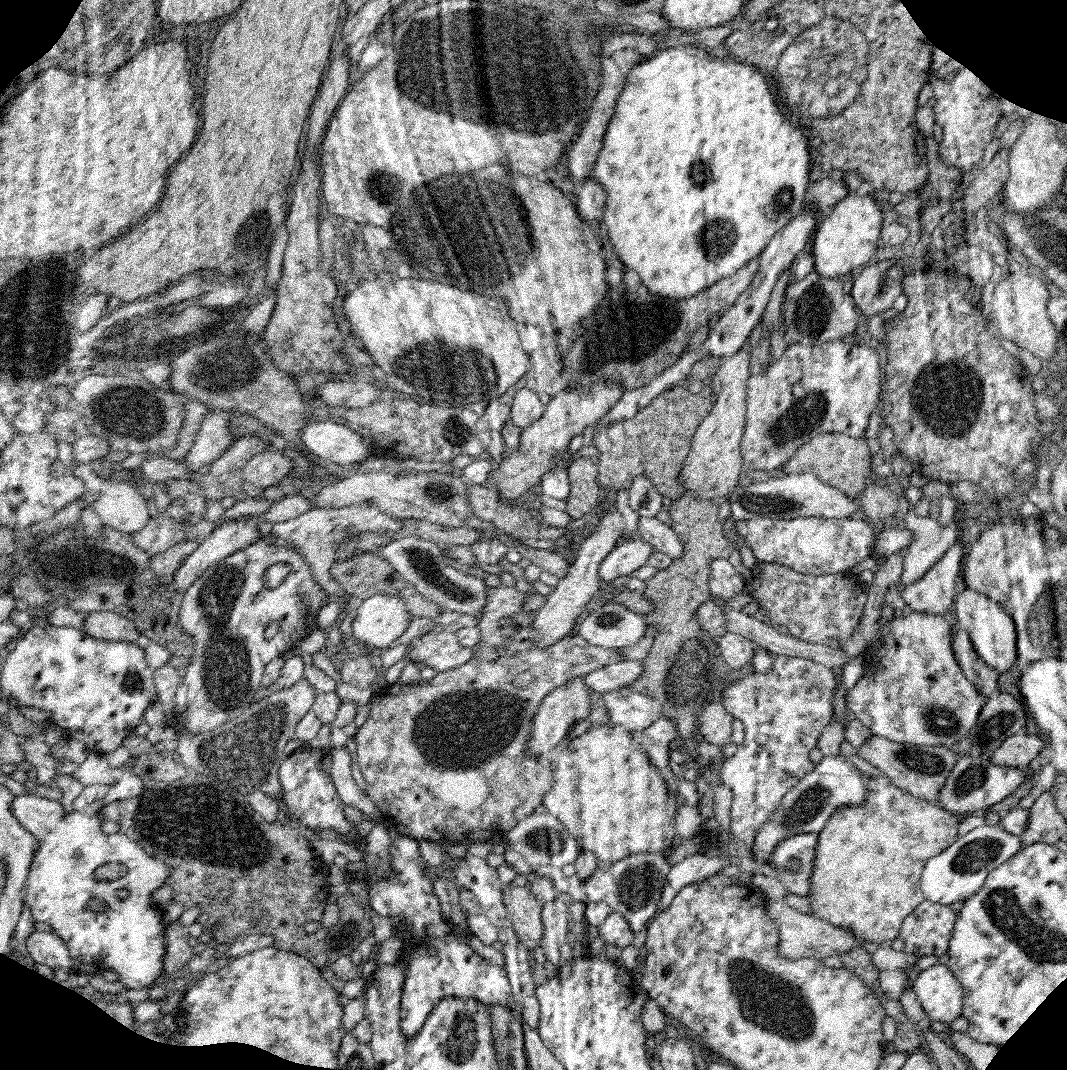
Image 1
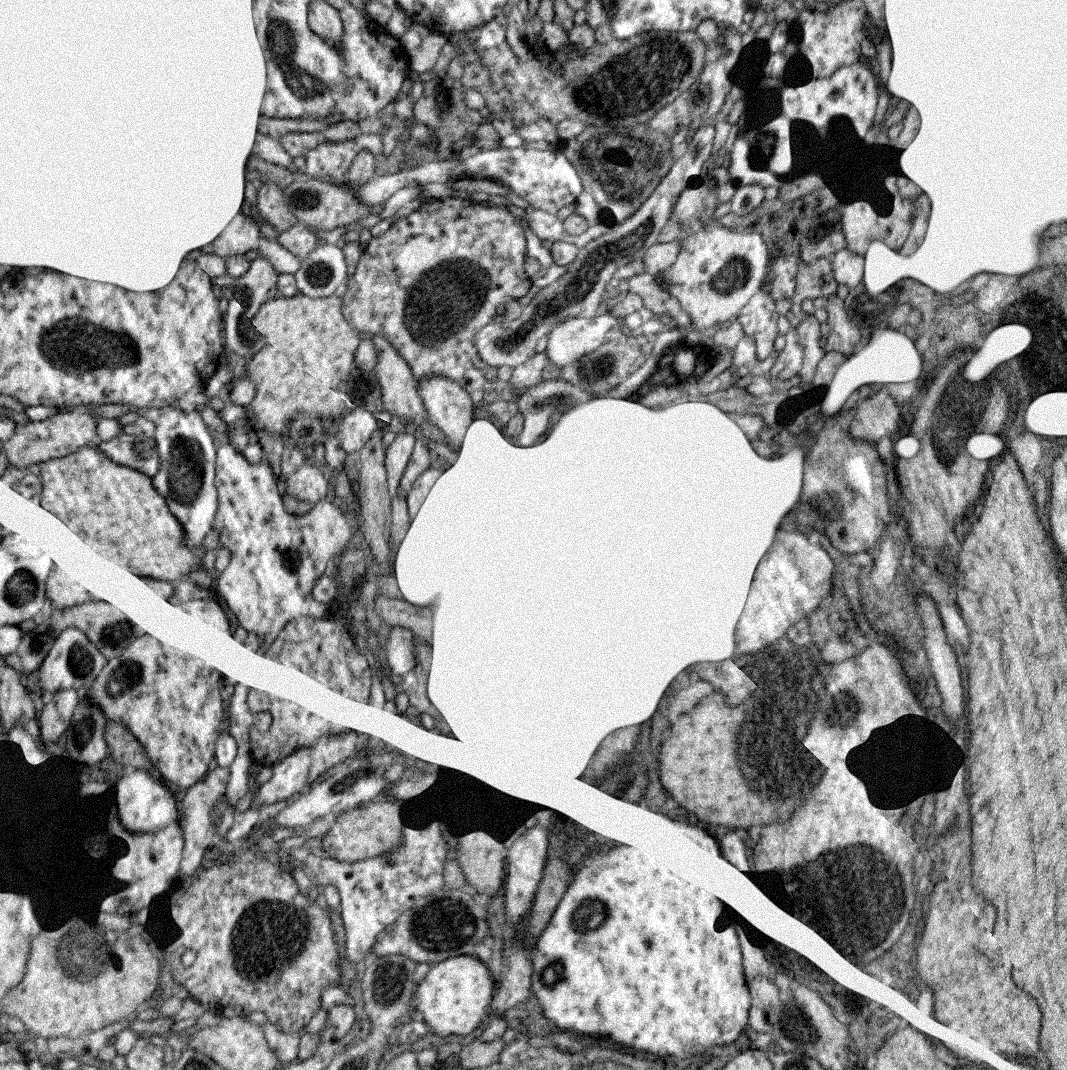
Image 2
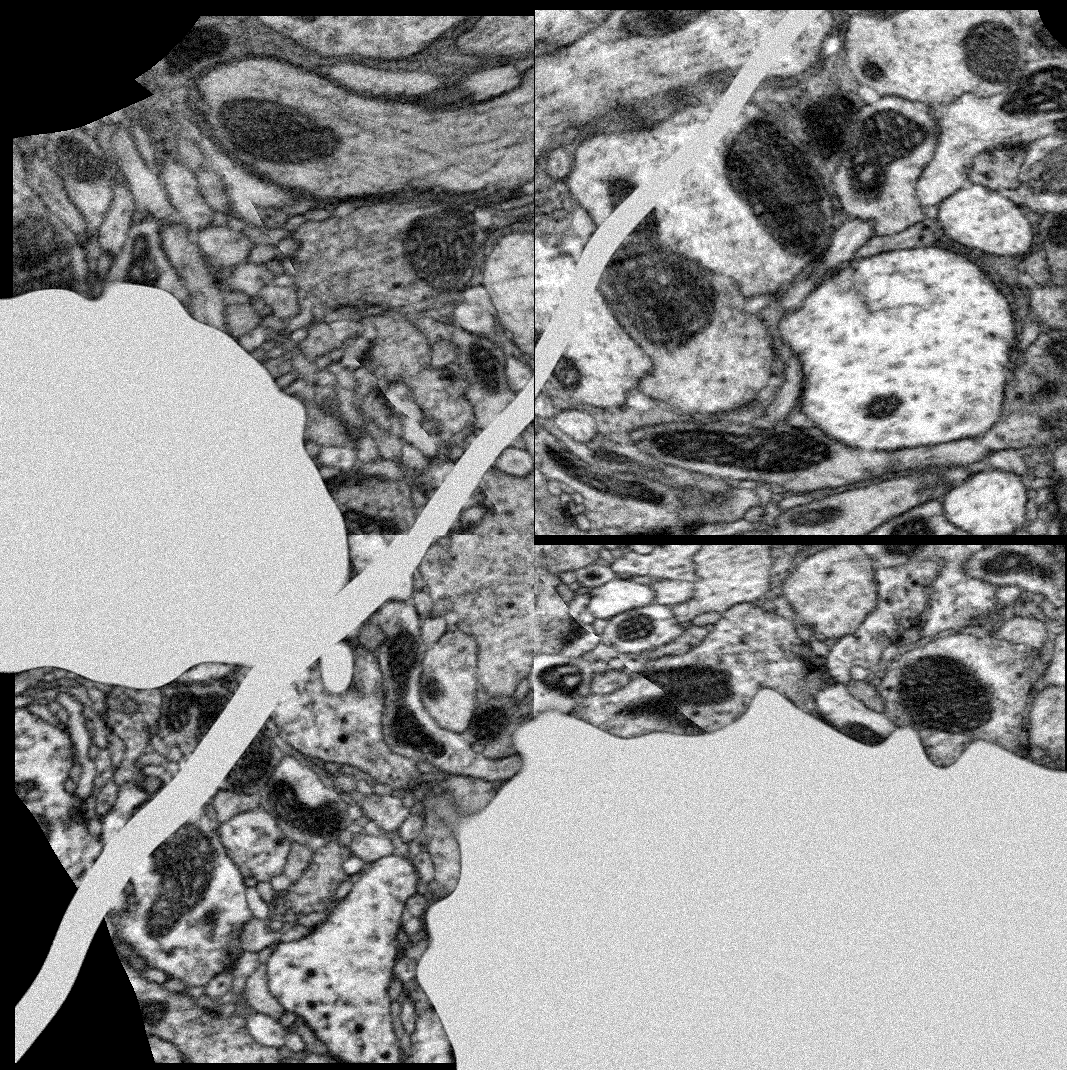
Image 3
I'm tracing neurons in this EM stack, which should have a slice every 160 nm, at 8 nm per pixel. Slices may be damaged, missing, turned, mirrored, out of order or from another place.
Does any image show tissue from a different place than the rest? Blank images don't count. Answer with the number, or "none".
none

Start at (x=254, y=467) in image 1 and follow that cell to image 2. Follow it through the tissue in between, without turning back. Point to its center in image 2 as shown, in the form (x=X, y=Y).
(x=788, y=363)

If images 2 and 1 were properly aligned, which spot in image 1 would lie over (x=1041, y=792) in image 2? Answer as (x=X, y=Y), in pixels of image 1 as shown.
(x=276, y=28)

